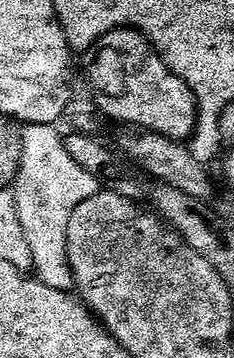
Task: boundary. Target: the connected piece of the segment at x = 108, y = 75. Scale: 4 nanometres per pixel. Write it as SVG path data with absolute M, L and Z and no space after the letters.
M114 29L97 39L90 49L86 50L83 61L85 84L95 99L96 110L104 118L116 121L119 127L148 129L150 133L163 135L174 141L186 142L187 136L196 132L198 107L195 104L193 91L186 85L183 77L178 77L155 52L147 34L138 29Z

